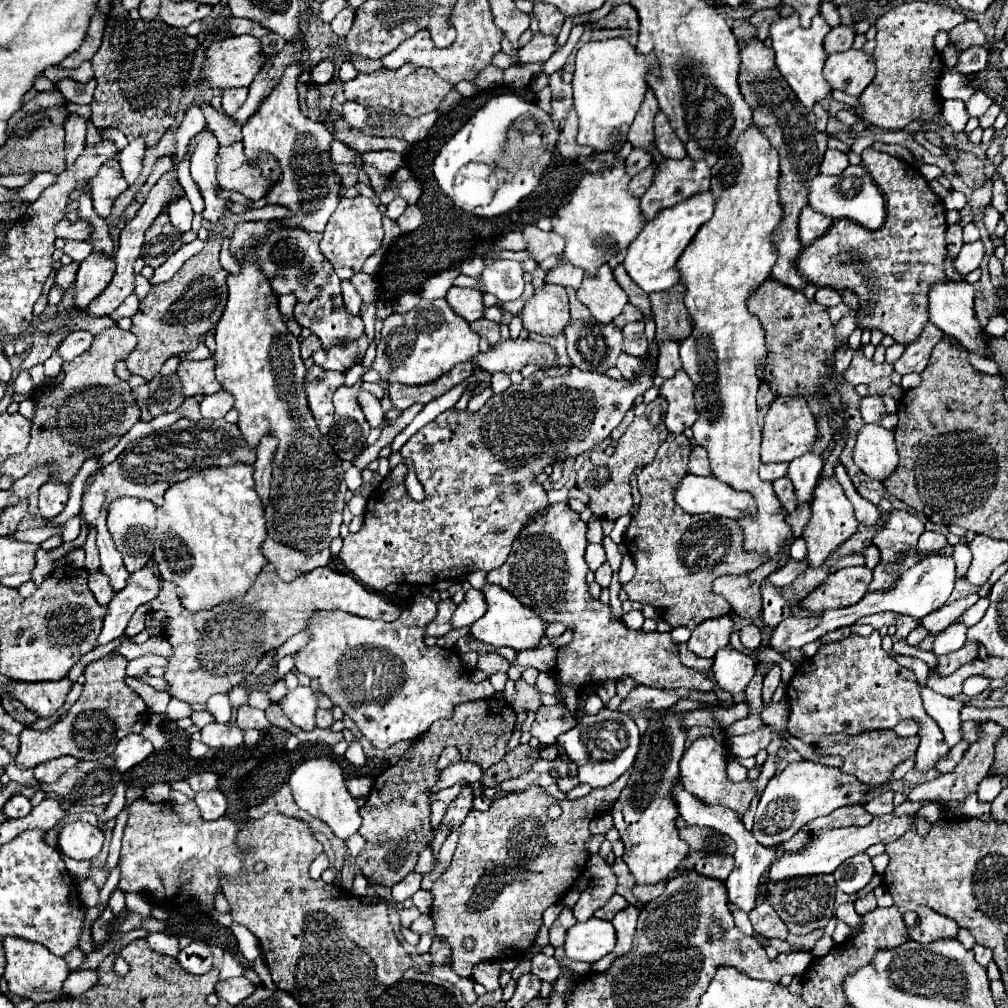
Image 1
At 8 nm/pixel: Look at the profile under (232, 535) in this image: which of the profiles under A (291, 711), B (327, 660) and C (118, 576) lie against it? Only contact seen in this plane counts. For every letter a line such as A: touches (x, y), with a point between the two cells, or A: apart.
A: apart
B: apart
C: touches (196, 473)

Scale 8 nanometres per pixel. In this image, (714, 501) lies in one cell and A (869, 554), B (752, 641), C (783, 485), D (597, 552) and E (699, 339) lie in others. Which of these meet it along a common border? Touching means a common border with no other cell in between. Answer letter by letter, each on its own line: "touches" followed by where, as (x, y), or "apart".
A: apart
B: apart
C: apart
D: apart
E: touches (740, 490)

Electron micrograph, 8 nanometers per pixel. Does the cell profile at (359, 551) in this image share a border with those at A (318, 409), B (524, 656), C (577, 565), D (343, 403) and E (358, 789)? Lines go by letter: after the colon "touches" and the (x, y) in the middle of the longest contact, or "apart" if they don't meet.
A: apart
B: apart
C: touches (515, 538)
D: apart
E: apart

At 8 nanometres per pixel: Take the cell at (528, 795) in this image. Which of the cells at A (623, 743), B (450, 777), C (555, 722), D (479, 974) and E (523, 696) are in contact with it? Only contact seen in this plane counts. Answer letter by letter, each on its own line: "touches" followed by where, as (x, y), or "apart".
A: touches (613, 782)
B: apart
C: apart
D: touches (482, 961)
E: apart

